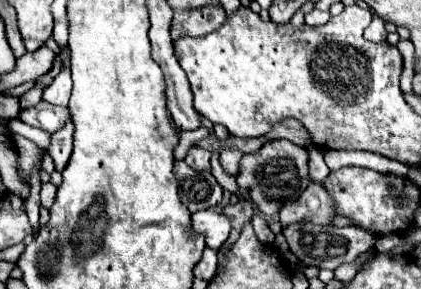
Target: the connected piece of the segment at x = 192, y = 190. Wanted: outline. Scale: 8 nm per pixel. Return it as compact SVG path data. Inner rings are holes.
M177 161L173 173L179 183L179 197L191 213L221 203L223 189L209 171L195 171L185 161Z

